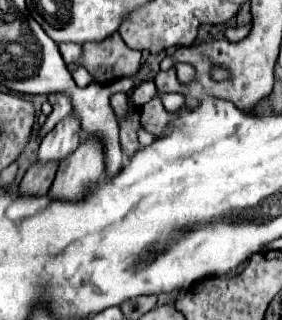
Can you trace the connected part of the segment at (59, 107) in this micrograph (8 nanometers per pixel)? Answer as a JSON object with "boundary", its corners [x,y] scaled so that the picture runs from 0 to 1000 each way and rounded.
{"boundary":[[[177,294],[177,300],[170,300],[170,319],[184,325],[184,350],[177,350],[177,363],[163,369],[156,394],[142,400],[142,425],[170,419],[170,413],[206,388],[206,375],[234,369],[234,356],[248,356],[248,344],[255,344],[255,331],[248,331],[248,300],[241,300],[241,294]]]}

